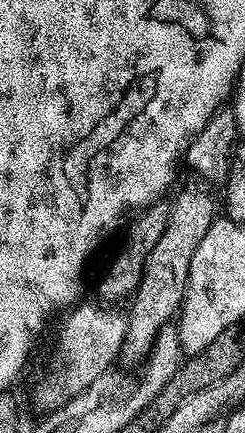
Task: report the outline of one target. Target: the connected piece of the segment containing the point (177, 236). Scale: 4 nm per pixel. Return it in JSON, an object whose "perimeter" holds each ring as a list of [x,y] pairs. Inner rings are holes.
{"perimeter":[[[191,180],[180,190],[180,195],[172,202],[170,220],[166,224],[166,232],[154,244],[150,256],[146,256],[146,264],[142,272],[142,280],[131,299],[132,314],[127,315],[128,327],[124,343],[120,348],[123,361],[143,363],[152,351],[156,334],[162,327],[169,325],[168,318],[183,305],[184,290],[188,287],[190,260],[194,260],[194,248],[202,244],[202,236],[210,232],[210,224],[216,221],[216,198],[211,189],[199,180]],[[212,193],[212,194],[211,194]]]}

